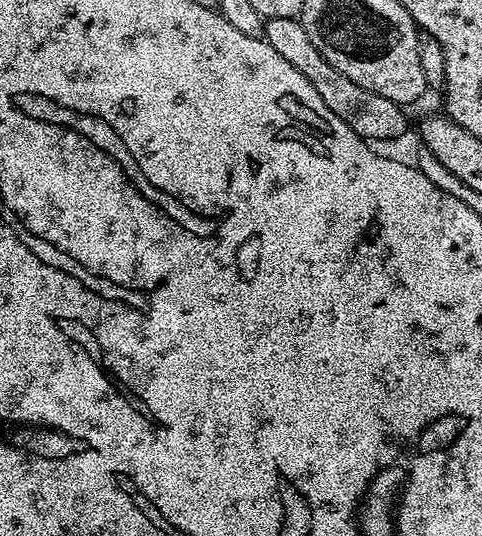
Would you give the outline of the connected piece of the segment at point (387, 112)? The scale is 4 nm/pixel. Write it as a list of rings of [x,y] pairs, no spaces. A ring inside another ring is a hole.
[[[300,19],[265,20],[263,39],[271,46],[271,50],[276,50],[284,60],[291,62],[291,66],[295,66],[295,70],[299,70],[299,74],[303,74],[303,78],[307,78],[311,86],[315,86],[315,91],[319,98],[323,98],[327,110],[331,110],[335,118],[343,118],[343,122],[347,122],[347,126],[351,126],[355,134],[370,142],[376,142],[379,139],[399,138],[410,131],[409,120],[405,117],[406,109],[391,102],[391,98],[383,98],[383,94],[371,94],[371,90],[355,86],[355,82],[347,78],[347,74],[339,74],[339,70],[335,70],[335,66],[331,66],[331,62],[327,62],[327,58],[319,54],[319,50],[315,50],[311,38],[307,38],[307,30],[303,30]]]

